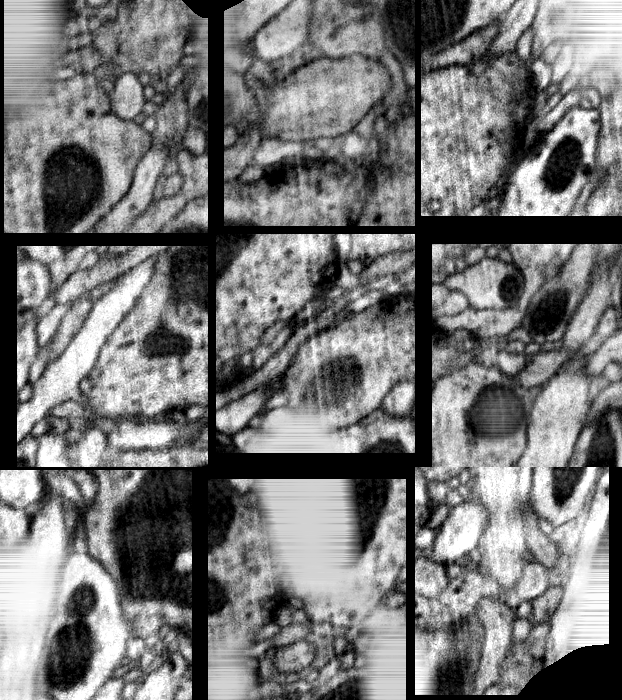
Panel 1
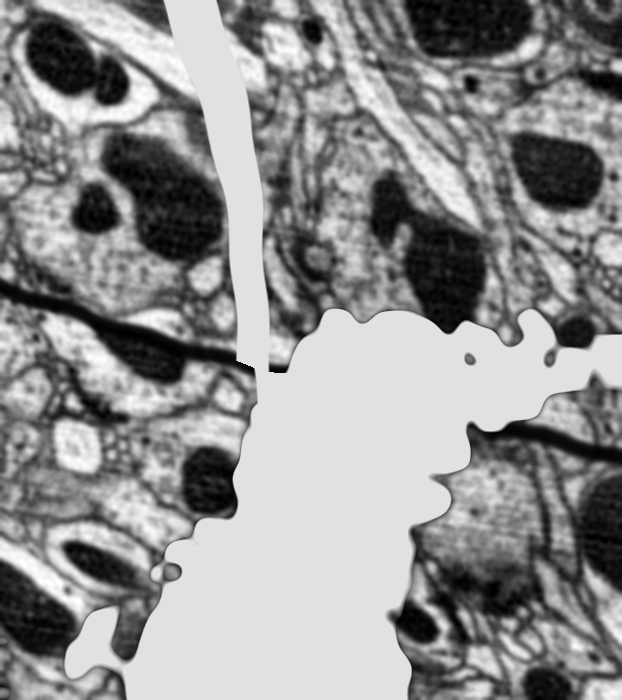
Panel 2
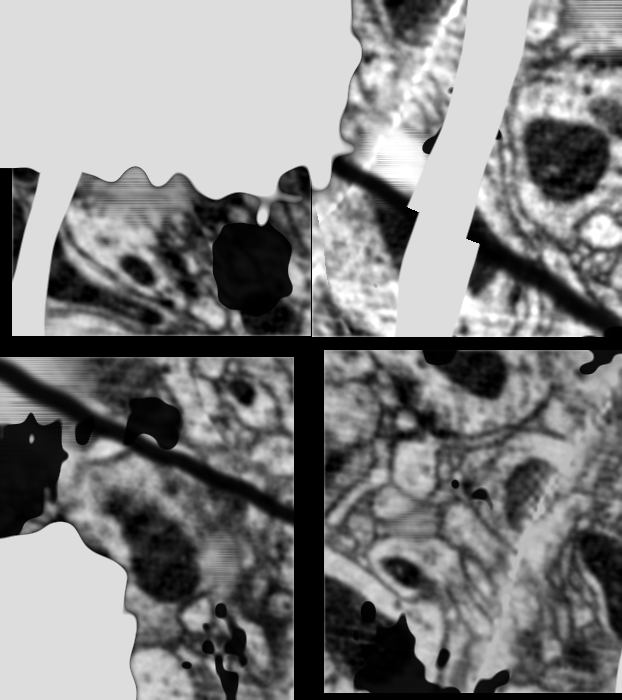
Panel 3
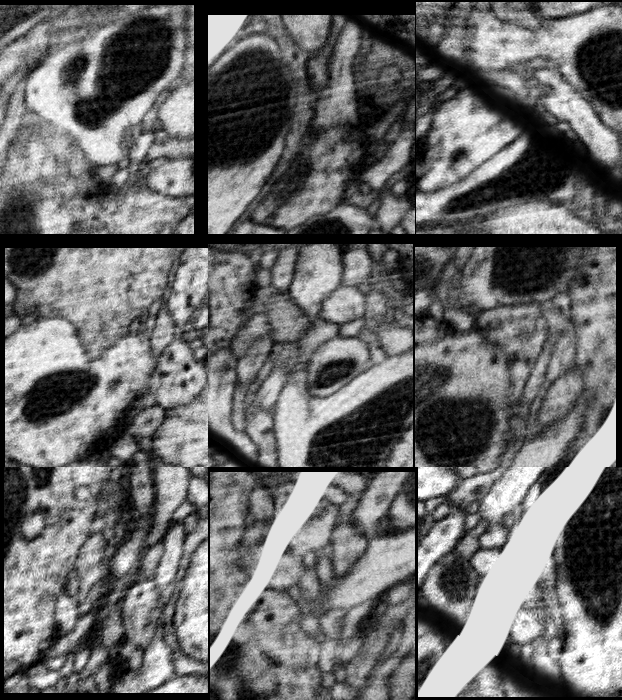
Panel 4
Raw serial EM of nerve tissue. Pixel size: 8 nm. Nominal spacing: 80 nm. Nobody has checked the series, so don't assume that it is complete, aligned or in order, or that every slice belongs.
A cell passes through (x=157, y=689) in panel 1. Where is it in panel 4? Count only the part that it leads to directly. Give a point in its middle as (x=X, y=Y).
(x=188, y=109)

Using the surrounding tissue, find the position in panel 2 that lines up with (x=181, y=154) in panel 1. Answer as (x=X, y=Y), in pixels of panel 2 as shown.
(x=548, y=289)

